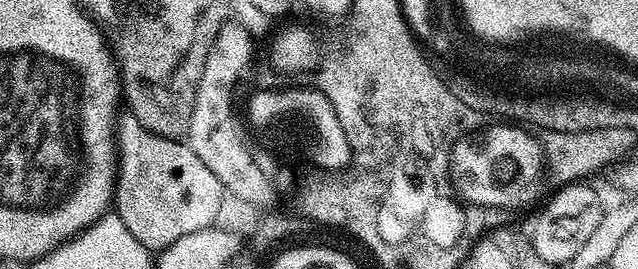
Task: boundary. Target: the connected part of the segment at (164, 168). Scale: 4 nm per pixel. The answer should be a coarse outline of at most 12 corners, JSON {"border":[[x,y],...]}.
{"border":[[115,121],[113,205],[150,251],[210,228],[225,188],[184,140]]}

